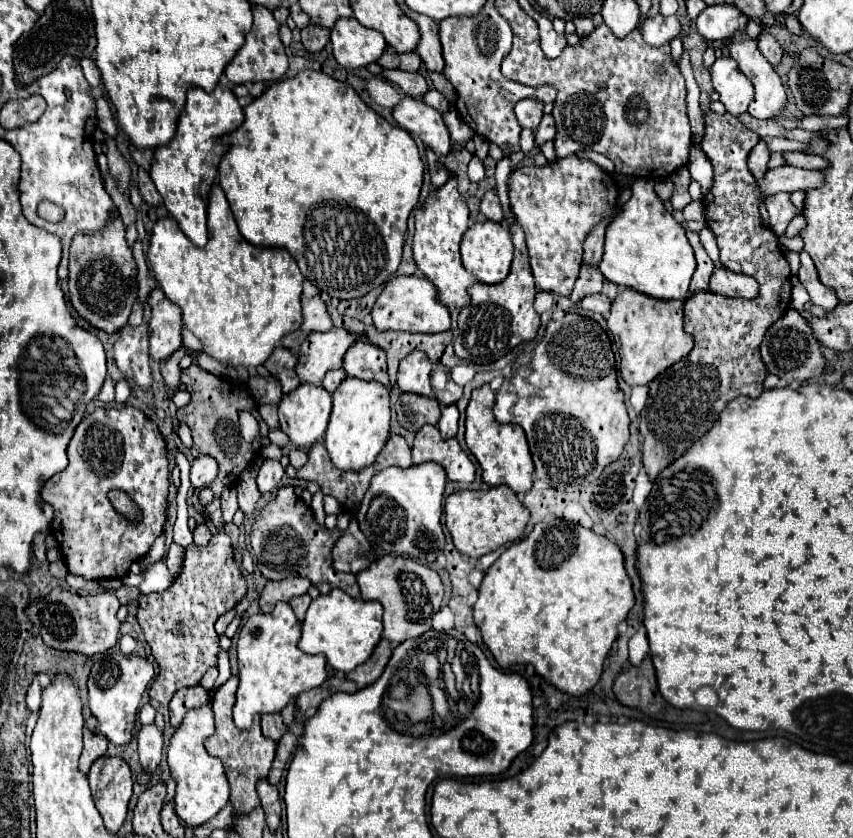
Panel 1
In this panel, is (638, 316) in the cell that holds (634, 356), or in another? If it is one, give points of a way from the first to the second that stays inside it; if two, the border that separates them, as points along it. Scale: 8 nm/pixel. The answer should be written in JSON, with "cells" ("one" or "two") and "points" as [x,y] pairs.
{"cells":"one","points":[[638,348]]}

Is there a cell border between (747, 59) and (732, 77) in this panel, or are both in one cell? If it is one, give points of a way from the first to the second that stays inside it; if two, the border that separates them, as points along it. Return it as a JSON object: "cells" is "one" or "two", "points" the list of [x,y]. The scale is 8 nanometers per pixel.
{"cells":"two","points":[[731,56],[737,62],[741,73],[744,73],[752,81],[754,87],[754,97],[748,111]]}

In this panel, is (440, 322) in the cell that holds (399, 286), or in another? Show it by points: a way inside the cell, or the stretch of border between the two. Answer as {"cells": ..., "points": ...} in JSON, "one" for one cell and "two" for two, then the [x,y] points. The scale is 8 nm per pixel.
{"cells":"one","points":[[409,297]]}

